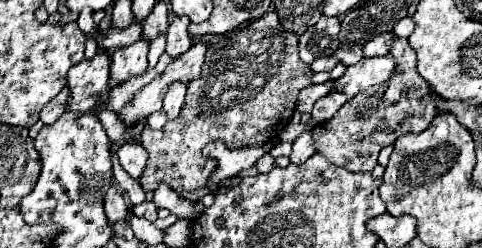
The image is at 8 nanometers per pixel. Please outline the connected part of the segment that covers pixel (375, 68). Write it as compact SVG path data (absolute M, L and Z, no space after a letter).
M390 55L376 57L376 59L362 59L354 67L346 67L346 73L340 79L334 79L332 89L342 89L348 97L354 97L362 89L368 89L370 85L384 83L392 71L396 61Z

